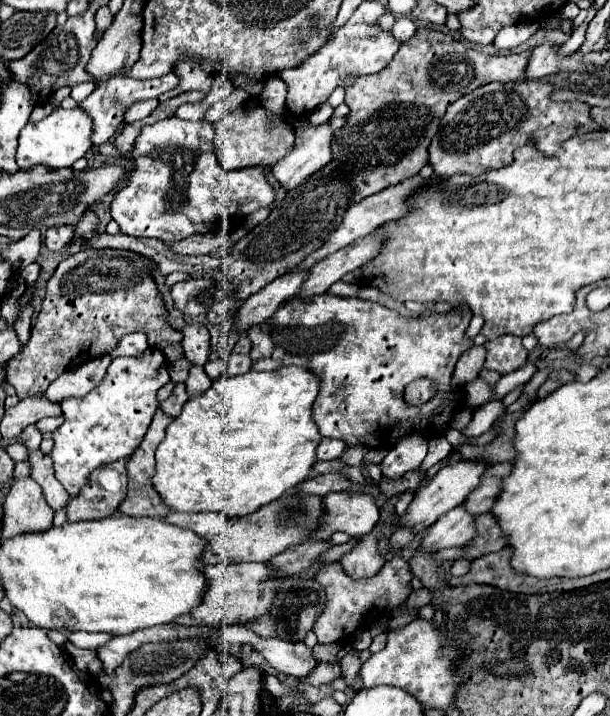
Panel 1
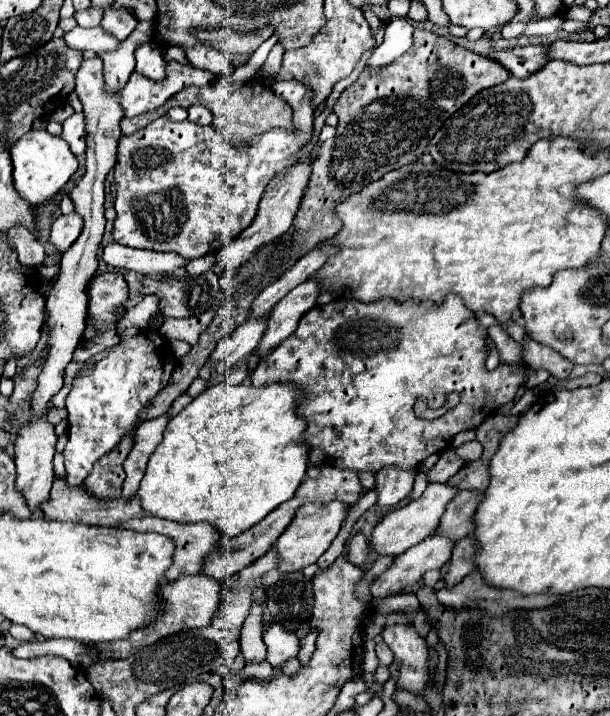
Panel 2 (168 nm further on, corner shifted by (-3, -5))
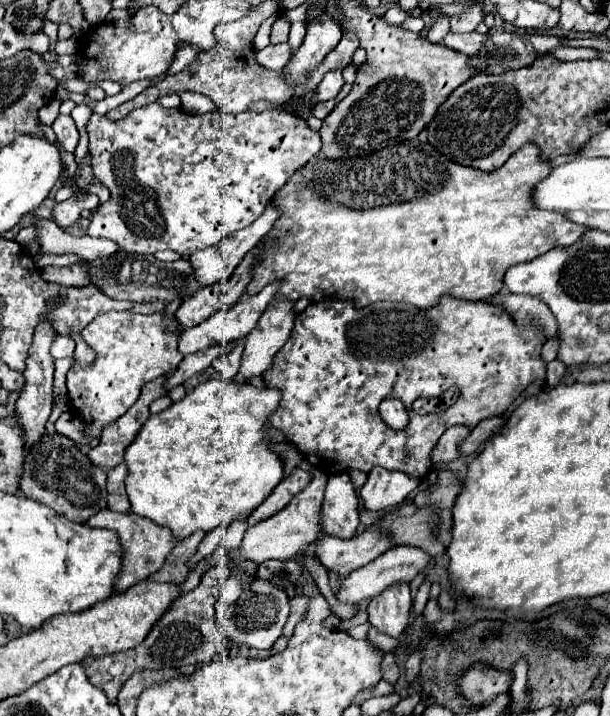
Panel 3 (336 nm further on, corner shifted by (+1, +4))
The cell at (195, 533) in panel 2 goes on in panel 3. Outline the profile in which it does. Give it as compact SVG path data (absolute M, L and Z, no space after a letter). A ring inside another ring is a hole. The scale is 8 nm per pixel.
M99 511L97 515L93 515L87 521L89 527L105 527L105 529L115 529L119 533L123 551L125 551L125 565L121 575L115 581L115 589L121 593L125 589L129 589L131 585L149 579L149 575L157 573L161 569L161 563L165 563L165 555L169 555L169 551L173 551L173 547L177 543L181 543L181 539L173 539L171 531L165 531L165 527L157 527L151 519L133 515L133 513L117 513L117 511Z

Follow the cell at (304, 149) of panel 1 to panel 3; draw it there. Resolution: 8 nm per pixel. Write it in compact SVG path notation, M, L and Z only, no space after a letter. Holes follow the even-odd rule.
M267 205L265 211L263 211L249 227L245 227L245 229L241 229L241 231L235 231L233 235L227 235L225 239L221 239L221 243L215 243L213 247L207 247L207 249L201 249L201 251L193 253L193 255L189 257L189 261L191 261L191 265L193 265L193 271L195 271L197 281L203 283L203 285L211 285L211 283L219 283L219 281L229 279L229 277L233 275L235 267L237 267L237 265L241 263L241 259L245 257L245 253L251 251L253 247L257 247L257 245L263 241L263 237L273 229L275 219L279 219L279 209L277 209L275 205Z

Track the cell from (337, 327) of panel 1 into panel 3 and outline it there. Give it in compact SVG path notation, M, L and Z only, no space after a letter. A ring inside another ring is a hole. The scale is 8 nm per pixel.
M443 295L439 299L439 303L435 307L429 307L429 309L417 309L413 305L407 305L407 303L373 303L369 307L357 309L351 299L347 299L347 301L343 301L343 299L323 299L319 303L311 303L305 311L301 311L295 317L295 327L293 327L291 337L287 339L287 343L273 357L273 365L263 373L265 385L267 387L275 387L275 389L279 389L283 393L279 409L271 415L269 423L275 429L279 429L289 441L293 441L297 445L297 449L305 455L305 459L315 469L323 471L325 475L337 475L341 471L351 471L351 469L359 469L359 471L369 473L371 467L379 465L379 467L393 469L393 471L405 471L405 473L409 473L409 475L413 475L417 479L423 479L431 471L431 451L433 451L433 447L437 445L439 437L445 433L447 427L451 427L451 425L465 425L465 427L473 429L479 421L501 415L519 397L519 393L525 391L525 387L529 383L533 383L537 379L545 379L545 363L539 357L543 343L545 343L545 337L541 335L541 329L535 329L535 327L517 327L505 309L501 309L497 305L489 305L485 301L465 301L465 299ZM453 385L459 387L461 395L459 395L457 403L453 407L449 407L449 411L433 413L433 415L425 415L425 417L421 417L421 415L411 411L411 405L413 405L415 399L419 399L419 397L439 397L443 391L447 391ZM389 395L395 397L395 399L401 399L405 409L409 411L409 425L405 429L401 429L401 431L395 431L389 425L385 425L385 421L379 415L379 405Z

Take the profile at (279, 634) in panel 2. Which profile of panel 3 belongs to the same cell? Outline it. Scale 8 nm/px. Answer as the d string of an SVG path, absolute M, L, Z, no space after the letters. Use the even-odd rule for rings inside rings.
M255 579L247 591L241 593L235 605L227 607L223 615L217 617L219 629L225 637L229 637L235 643L249 645L253 649L271 649L273 643L281 637L281 631L289 617L289 599L287 593L271 585L269 581Z

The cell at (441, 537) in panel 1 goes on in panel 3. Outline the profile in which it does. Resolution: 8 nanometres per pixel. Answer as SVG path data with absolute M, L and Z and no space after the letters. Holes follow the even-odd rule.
M395 545L389 551L385 551L383 555L379 555L373 563L367 563L365 567L349 573L349 577L341 583L341 589L337 591L337 599L341 603L359 603L363 599L373 599L381 591L385 591L385 587L391 587L393 583L411 583L415 579L415 575L419 575L421 571L427 569L429 561L431 561L431 555L425 553L421 547Z

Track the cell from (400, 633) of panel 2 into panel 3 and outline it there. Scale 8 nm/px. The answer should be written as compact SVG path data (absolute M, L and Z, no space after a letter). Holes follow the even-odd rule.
M397 583L387 587L381 595L377 595L369 607L369 623L389 637L399 637L409 625L409 611L413 599L409 595L407 583Z

